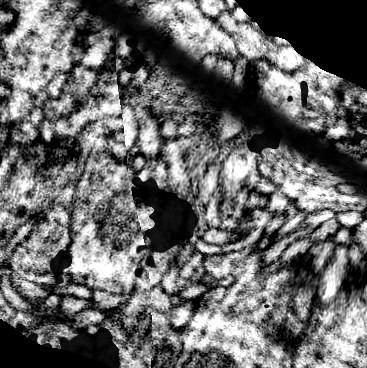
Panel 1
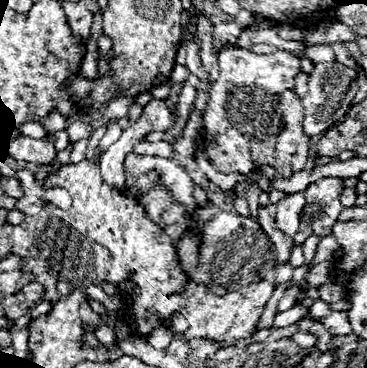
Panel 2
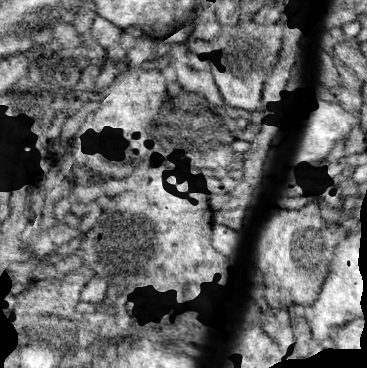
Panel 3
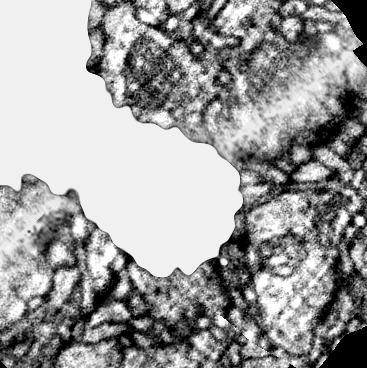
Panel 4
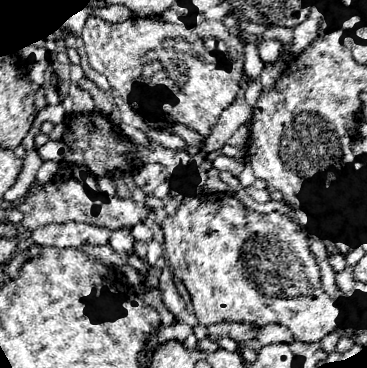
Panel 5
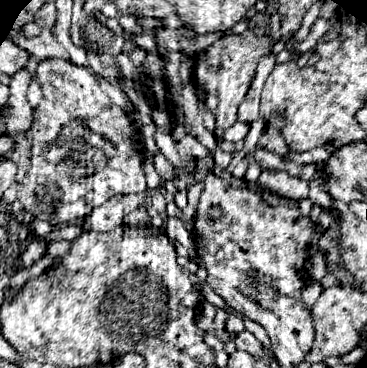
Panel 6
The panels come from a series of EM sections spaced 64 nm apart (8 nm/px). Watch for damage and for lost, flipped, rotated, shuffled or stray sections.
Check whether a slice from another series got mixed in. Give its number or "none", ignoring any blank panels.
none

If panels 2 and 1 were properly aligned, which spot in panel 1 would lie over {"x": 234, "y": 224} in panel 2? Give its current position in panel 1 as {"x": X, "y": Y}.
{"x": 189, "y": 128}

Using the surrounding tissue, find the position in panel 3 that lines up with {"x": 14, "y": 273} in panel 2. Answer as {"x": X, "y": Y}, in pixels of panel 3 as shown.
{"x": 80, "y": 289}

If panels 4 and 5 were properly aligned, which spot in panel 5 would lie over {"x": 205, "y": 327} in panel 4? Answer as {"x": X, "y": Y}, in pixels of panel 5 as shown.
{"x": 68, "y": 92}

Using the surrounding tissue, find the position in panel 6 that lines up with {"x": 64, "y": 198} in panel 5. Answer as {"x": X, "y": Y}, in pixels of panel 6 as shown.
{"x": 229, "y": 74}

